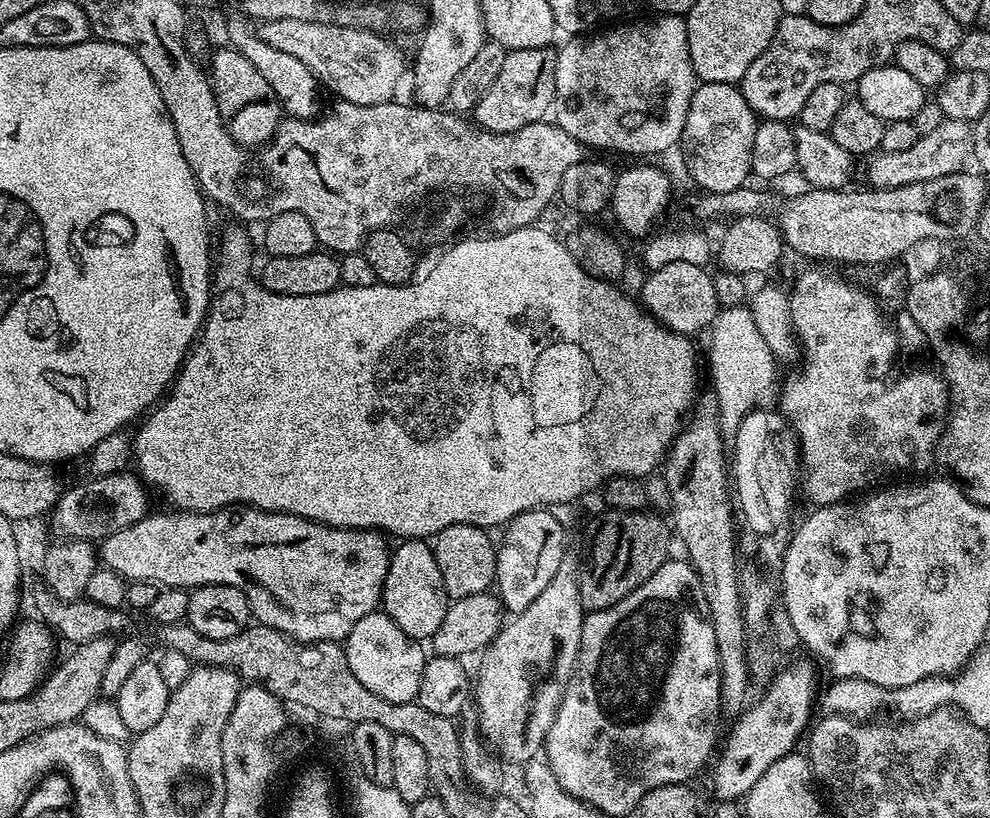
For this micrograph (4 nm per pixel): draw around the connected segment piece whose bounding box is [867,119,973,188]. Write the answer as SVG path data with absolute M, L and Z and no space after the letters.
M943 119L940 126L930 134L920 136L910 150L902 150L898 154L880 152L867 161L867 183L874 188L897 188L910 186L914 182L926 182L930 178L942 178L946 174L954 174L965 167L970 160L970 141L973 129L967 120Z

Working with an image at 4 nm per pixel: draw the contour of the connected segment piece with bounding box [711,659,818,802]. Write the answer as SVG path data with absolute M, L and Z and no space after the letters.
M807 659L804 660L790 665L789 668L782 670L780 668L763 689L765 692L761 694L760 701L757 704L749 703L744 711L731 721L732 729L729 730L725 740L723 737L711 765L712 792L717 796L715 798L717 801L736 802L747 797L754 782L758 782L758 778L762 778L762 774L766 774L766 770L770 770L770 766L778 762L778 758L789 755L799 740L801 743L809 727L808 719L812 716L812 704L814 708L818 700L817 665Z

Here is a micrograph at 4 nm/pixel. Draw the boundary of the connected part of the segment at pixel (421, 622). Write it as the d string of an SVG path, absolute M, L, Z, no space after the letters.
M404 538L397 544L400 545L391 549L388 558L384 589L380 595L382 611L407 636L428 642L438 630L438 626L442 626L442 618L446 618L450 603L442 582L442 570L438 570L438 562L427 539Z

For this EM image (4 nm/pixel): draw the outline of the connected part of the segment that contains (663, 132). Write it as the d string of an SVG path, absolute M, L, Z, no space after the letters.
M656 14L644 18L641 24L624 24L609 32L600 31L604 30L581 35L569 39L572 40L569 44L559 45L554 70L555 123L589 149L609 148L612 152L629 152L636 156L632 158L652 158L655 152L675 149L686 126L690 98L698 83L690 62L687 19L683 15Z

